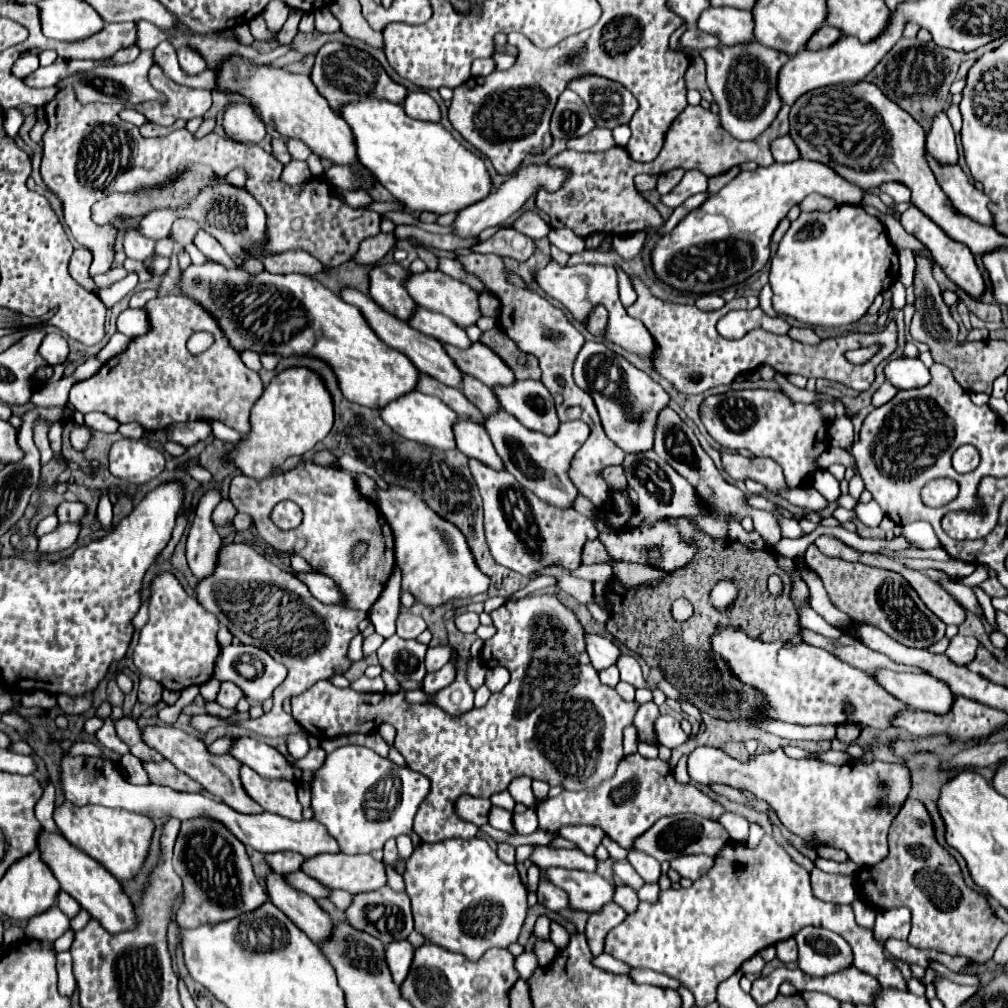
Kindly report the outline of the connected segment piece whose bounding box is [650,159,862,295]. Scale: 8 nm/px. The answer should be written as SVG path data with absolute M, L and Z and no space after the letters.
M798 159L784 165L772 163L770 167L758 167L756 171L740 171L724 189L708 195L698 209L690 211L670 233L656 241L650 251L652 271L672 289L696 295L720 293L726 287L742 283L766 265L770 257L770 237L776 225L790 207L798 205L810 193L834 197L838 205L858 205L862 199L860 187L844 181L832 173L828 165L816 161Z

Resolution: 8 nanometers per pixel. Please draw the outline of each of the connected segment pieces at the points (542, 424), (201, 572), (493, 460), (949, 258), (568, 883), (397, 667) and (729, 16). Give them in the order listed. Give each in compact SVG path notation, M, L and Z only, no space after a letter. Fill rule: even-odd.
M516 381L508 387L494 389L504 411L512 413L524 427L552 435L560 421L554 409L552 395L540 381Z
M206 491L198 503L196 509L196 519L188 535L188 547L186 547L186 557L192 573L198 579L210 577L216 569L216 557L220 551L220 535L212 525L212 511L220 503L220 493L218 491Z
M458 417L454 435L456 435L456 445L462 453L466 453L472 459L478 459L480 463L484 463L490 469L506 471L504 463L502 463L500 455L496 453L484 427L480 427L474 421L468 421L464 417Z
M912 205L902 213L900 221L902 221L904 229L906 229L910 235L914 235L918 241L922 241L922 243L928 247L928 251L932 253L932 259L938 261L938 265L944 269L944 273L946 273L958 287L962 287L962 289L964 289L966 293L970 293L972 297L980 297L980 295L982 295L982 291L984 291L984 279L982 279L982 275L980 275L980 271L978 271L978 265L976 265L976 261L974 261L974 257L972 257L972 253L970 253L970 249L968 249L966 245L952 241L942 229L938 229L936 223L932 223L920 209L916 209L916 207L912 207Z
M550 867L550 869L544 869L542 875L550 883L554 883L556 887L562 887L568 893L572 909L596 913L604 903L612 901L614 887L608 881L604 881L598 873Z
M392 635L380 645L378 661L398 681L422 681L426 675L426 649L428 647L416 639L402 639L398 635Z
M706 9L698 19L698 29L716 35L722 45L740 45L754 41L754 17L740 9Z

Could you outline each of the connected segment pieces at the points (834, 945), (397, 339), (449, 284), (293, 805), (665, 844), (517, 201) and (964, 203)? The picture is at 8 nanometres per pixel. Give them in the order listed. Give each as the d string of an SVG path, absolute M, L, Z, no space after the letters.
M804 927L794 939L798 943L798 969L810 977L828 977L852 965L850 945L828 929Z
M344 289L344 291L342 291L342 299L344 299L346 303L356 305L356 307L362 311L362 315L366 317L366 321L370 323L370 327L378 333L378 337L380 337L386 345L390 345L390 347L398 349L400 353L404 353L404 355L418 367L420 373L424 373L424 375L428 375L428 377L440 381L442 385L448 385L448 387L454 387L454 389L462 389L464 375L462 375L462 371L458 369L458 365L452 361L452 357L450 357L448 353L444 353L444 347L442 347L440 341L436 341L436 339L432 339L432 337L424 337L420 331L416 331L416 329L412 329L408 323L404 323L404 321L392 317L390 313L386 313L384 309L380 309L370 297L362 295L362 293L356 291L356 289Z
M424 271L420 275L412 275L406 289L408 289L410 297L416 299L416 303L420 307L446 315L448 319L452 319L462 329L466 329L470 325L476 325L476 321L482 315L480 309L478 309L478 293L474 289L470 289L466 283L444 275L442 271Z
M246 765L240 769L246 793L264 809L292 821L302 819L302 807L296 799L296 785L290 781L268 781Z
M676 813L676 815L660 817L646 833L634 839L630 851L642 851L654 857L658 863L664 863L682 855L698 855L698 853L716 855L716 849L720 849L720 845L726 839L730 839L730 835L720 823L704 821L704 817L698 817L694 813Z
M528 165L528 167L522 167L516 175L512 175L504 185L500 185L500 187L498 187L494 193L490 193L486 199L482 199L482 201L478 201L478 203L474 203L474 205L470 205L470 207L458 211L458 213L456 213L456 219L454 219L454 223L452 223L450 227L452 227L452 231L454 231L456 237L462 237L462 239L466 239L466 237L476 237L476 235L480 235L484 229L504 223L504 221L506 221L512 213L516 213L516 211L524 205L524 201L526 201L532 193L536 193L538 189L544 187L544 189L548 189L548 191L556 191L556 189L564 183L564 179L566 179L566 173L564 173L562 169L552 169L552 167L548 167L548 165Z
M928 157L928 163L940 183L940 187L944 189L944 193L950 197L952 205L964 213L966 217L974 219L980 225L986 227L994 227L994 215L988 209L990 199L988 195L984 195L984 191L978 191L964 175L964 171L954 165L954 167L946 167L946 165L936 165L936 161L932 161L932 157Z

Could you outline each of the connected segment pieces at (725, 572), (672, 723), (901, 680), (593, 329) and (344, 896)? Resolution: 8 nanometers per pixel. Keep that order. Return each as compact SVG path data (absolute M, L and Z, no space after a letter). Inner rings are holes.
M700 537L698 555L688 565L688 569L672 571L664 583L628 591L616 579L612 579L606 589L606 601L612 605L612 615L606 623L606 629L622 645L638 653L650 667L652 657L656 657L656 665L662 669L664 677L702 713L710 713L712 717L724 721L754 721L764 717L762 713L754 711L754 705L760 701L760 693L754 687L746 687L746 683L730 673L726 661L712 651L710 637L720 629L720 625L734 625L750 637L766 643L802 643L800 615L790 597L790 589L792 577L784 569L780 569L778 559L772 551L752 551L738 541L712 541L712 537ZM772 573L778 573L784 581L782 597L772 597L766 589L766 581ZM724 577L732 577L738 581L740 595L728 611L720 613L708 605L708 593L714 583ZM680 597L686 597L694 605L694 615L684 623L674 621L670 613L672 603Z
M660 715L660 717L656 719L656 723L654 723L654 733L656 733L656 739L658 739L662 745L670 747L670 749L682 745L682 743L686 741L686 737L688 737L688 735L682 731L680 721L676 721L676 719L670 717L670 715Z
M888 669L876 671L876 679L888 693L908 703L914 709L944 715L952 709L956 695L952 689L930 675L914 675L914 673L894 673Z
M598 307L598 309L590 315L586 329L588 329L592 335L602 337L602 333L604 333L604 325L606 325L606 317L608 317L608 313L604 311L604 307Z
M334 889L334 891L330 891L330 897L328 897L338 909L346 909L346 905L350 903L350 895L348 893L344 893L344 891L340 891L340 889Z

